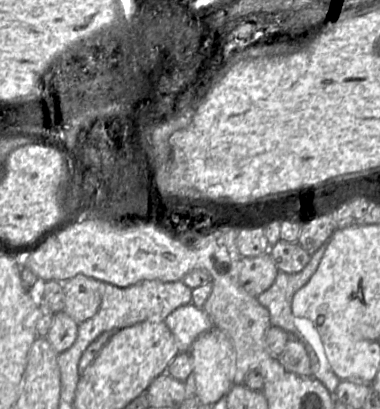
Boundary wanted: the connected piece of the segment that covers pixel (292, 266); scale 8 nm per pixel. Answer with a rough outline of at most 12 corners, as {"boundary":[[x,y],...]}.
{"boundary":[[279,240],[268,250],[280,272],[296,274],[311,255],[297,242]]}

